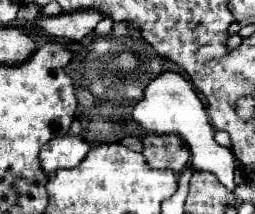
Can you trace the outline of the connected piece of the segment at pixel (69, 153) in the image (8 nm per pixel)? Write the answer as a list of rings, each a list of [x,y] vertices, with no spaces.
[[[63,135],[51,139],[51,143],[47,143],[47,147],[43,147],[43,151],[39,153],[39,159],[43,159],[43,169],[51,173],[55,169],[77,167],[87,157],[89,151],[91,151],[89,143],[83,141],[81,137]]]

